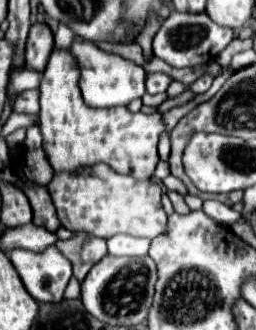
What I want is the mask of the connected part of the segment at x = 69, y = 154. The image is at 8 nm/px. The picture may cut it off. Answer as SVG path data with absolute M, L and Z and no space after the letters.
M52 51L40 85L40 133L42 133L42 149L54 173L60 173L60 171L74 173L80 167L92 167L92 165L104 163L118 173L132 175L136 181L152 179L158 163L156 145L162 131L164 131L164 125L162 125L160 113L154 113L154 115L132 113L128 111L128 107L112 107L112 109L86 107L78 89L76 59L70 55L70 51Z

